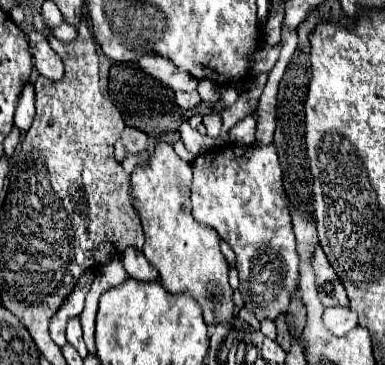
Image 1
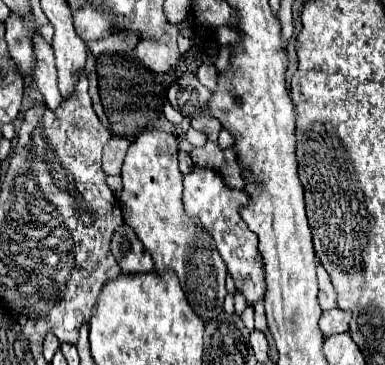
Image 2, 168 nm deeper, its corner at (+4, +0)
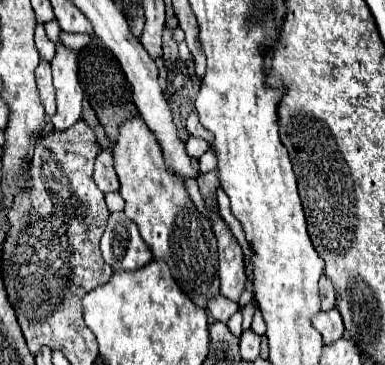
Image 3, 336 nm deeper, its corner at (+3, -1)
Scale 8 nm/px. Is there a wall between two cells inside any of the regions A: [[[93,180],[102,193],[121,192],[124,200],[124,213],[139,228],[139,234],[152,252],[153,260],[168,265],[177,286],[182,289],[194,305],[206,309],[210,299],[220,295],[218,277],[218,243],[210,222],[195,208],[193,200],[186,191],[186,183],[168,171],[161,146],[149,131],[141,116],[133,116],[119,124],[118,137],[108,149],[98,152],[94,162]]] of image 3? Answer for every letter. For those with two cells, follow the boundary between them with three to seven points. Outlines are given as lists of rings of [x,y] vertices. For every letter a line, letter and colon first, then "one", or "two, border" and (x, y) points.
A: two, border (111, 147), (112, 166), (118, 179), (119, 191)

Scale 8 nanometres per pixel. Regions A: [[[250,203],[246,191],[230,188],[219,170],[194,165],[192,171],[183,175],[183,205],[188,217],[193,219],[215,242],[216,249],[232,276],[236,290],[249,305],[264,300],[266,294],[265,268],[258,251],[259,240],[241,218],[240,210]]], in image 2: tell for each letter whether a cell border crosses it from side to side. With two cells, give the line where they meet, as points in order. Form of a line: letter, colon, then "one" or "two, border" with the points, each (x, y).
A: one

